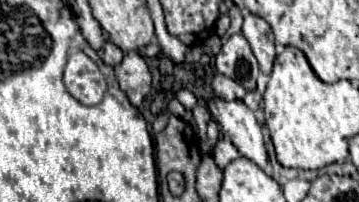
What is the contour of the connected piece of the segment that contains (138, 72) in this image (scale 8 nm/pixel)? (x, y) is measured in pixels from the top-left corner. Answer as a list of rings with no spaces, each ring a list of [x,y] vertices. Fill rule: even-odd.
[[[126,55],[120,65],[114,67],[116,81],[120,89],[126,93],[134,107],[140,107],[144,97],[150,93],[150,71],[142,55]]]

